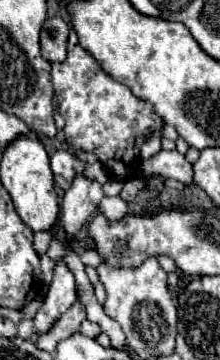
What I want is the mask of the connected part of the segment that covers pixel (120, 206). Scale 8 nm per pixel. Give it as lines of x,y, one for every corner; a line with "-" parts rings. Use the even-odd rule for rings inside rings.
114,196
114,198
104,198
100,202
100,210
98,210
108,222
116,222
116,220
122,220
126,214
128,214
128,204
120,198
120,196

